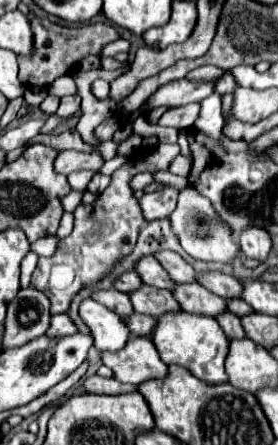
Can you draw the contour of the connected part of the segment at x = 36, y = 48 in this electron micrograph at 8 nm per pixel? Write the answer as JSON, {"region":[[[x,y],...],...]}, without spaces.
{"region":[[[35,18],[31,22],[33,30],[33,54],[17,56],[19,80],[25,86],[49,86],[57,76],[67,74],[77,66],[77,62],[89,54],[99,54],[99,48],[107,42],[119,38],[117,30],[107,24],[89,24],[81,28],[65,28],[49,22],[47,18]]]}

